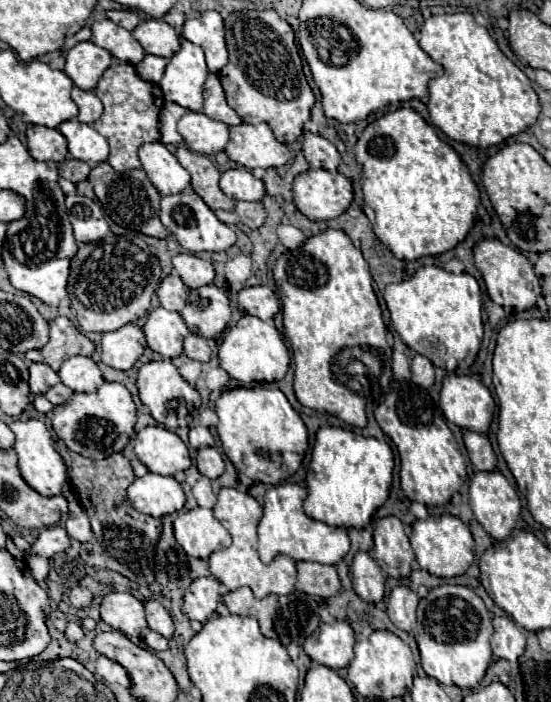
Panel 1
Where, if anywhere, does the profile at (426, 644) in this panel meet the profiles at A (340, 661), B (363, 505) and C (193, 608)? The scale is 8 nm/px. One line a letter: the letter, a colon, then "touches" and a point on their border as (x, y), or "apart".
A: apart
B: apart
C: apart

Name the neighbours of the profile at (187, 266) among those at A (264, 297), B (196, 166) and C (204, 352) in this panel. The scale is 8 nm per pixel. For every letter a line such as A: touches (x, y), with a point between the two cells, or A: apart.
A: apart
B: apart
C: apart

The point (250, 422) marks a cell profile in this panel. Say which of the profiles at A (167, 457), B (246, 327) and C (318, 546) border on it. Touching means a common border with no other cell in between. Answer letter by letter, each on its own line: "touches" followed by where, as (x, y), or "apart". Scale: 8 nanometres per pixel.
A: apart
B: touches (255, 384)
C: touches (278, 483)

